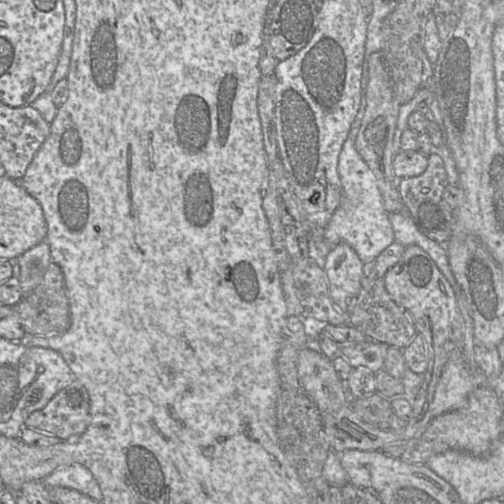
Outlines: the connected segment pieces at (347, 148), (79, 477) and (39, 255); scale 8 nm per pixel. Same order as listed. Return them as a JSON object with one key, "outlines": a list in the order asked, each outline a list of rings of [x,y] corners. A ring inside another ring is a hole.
{"outlines":[[[[362,94],[360,108],[339,155],[338,173],[342,184],[342,196],[327,226],[324,238],[332,247],[339,243],[348,244],[363,263],[373,261],[395,241],[390,216],[384,207],[376,177],[355,148],[355,139],[366,109],[366,94]]],[[[81,464],[60,467],[42,481],[48,488],[69,488],[85,494],[98,502],[103,500],[98,482],[93,474]]],[[[46,241],[30,248],[12,261],[14,276],[23,286],[22,297],[29,295],[42,281],[48,266],[53,262]]]]}

